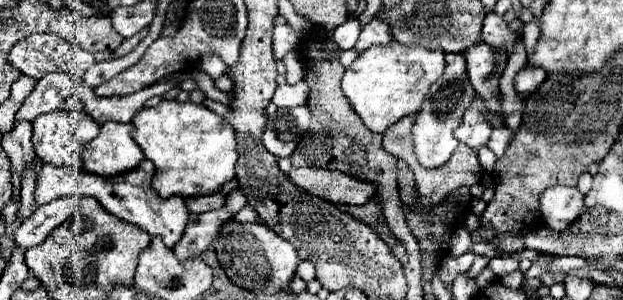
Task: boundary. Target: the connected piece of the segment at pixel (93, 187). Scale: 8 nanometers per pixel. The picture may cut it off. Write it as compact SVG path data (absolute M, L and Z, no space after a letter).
M142 161L136 169L116 175L116 177L100 177L100 175L92 175L92 173L72 169L72 167L56 167L52 163L42 163L42 169L36 179L34 207L40 207L40 205L44 205L56 197L64 197L64 195L90 195L90 197L98 199L100 205L106 211L110 211L112 215L120 217L122 221L138 225L152 237L162 237L164 245L168 249L172 249L180 241L190 213L188 213L184 198L175 195L162 199L154 193L152 185L150 185L152 173L154 173L154 165L150 161Z

